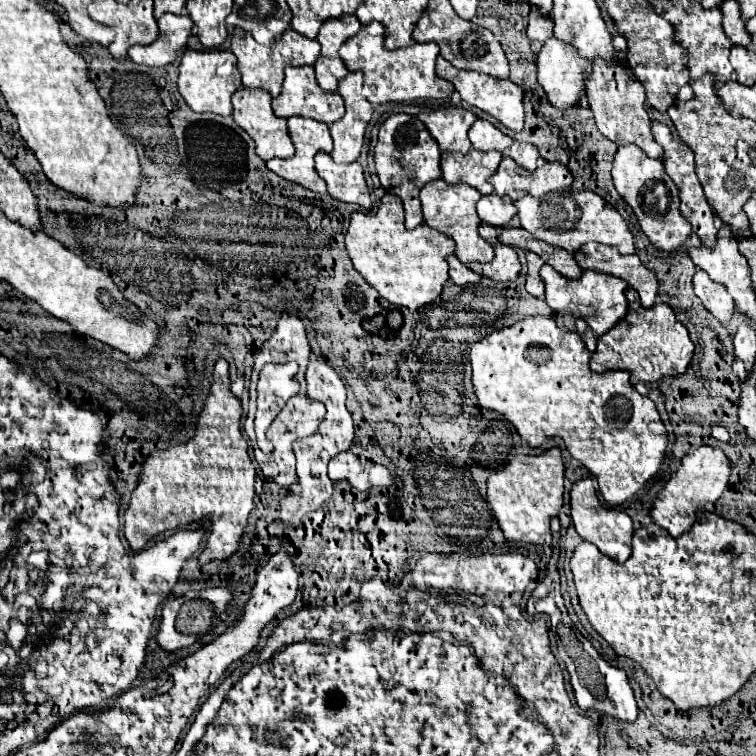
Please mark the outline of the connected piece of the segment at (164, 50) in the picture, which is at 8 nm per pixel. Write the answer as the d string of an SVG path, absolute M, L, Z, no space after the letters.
M164 14L158 18L160 26L160 36L156 42L148 46L132 46L128 50L128 56L136 64L146 64L146 66L166 66L174 62L178 50L186 46L186 40L192 34L192 20L188 16L180 14Z

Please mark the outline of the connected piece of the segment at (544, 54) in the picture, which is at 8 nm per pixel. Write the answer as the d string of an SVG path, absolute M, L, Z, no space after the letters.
M552 36L542 46L536 64L538 64L538 82L544 88L548 102L554 108L566 110L566 108L572 108L572 106L580 104L582 96L586 96L586 92L584 92L584 74L588 74L592 64L586 62L582 56L578 56L574 46L570 46L570 44L566 44L566 42Z

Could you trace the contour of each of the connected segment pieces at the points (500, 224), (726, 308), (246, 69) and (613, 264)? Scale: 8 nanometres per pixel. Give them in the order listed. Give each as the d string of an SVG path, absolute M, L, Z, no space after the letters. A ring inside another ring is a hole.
M498 194L482 196L476 208L482 224L490 224L496 228L504 228L510 222L510 218L516 214L514 202L508 196L498 196Z
M698 270L694 274L694 292L700 298L702 306L722 324L728 326L732 322L734 316L734 302L732 296L728 296L728 292L724 290L724 286L712 282L708 278L708 274L704 274L702 270Z
M288 28L282 35L277 36L270 46L260 46L252 36L246 36L246 34L240 36L234 32L230 50L238 58L238 70L240 70L244 86L264 88L272 96L278 96L280 84L282 84L282 70L287 66L314 65L320 54L320 44L316 40L308 40L302 34Z
M588 242L574 254L574 258L582 270L596 270L626 280L628 286L632 286L638 292L642 308L656 304L658 280L654 272L640 264L636 254L624 256L612 246Z

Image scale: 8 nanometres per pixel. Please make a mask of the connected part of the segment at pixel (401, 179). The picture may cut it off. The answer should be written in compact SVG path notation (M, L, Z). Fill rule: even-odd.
M394 114L390 116L378 132L378 142L374 148L374 162L376 162L376 174L380 178L382 188L388 194L396 194L406 212L406 230L414 230L418 224L422 224L422 208L418 200L420 188L430 182L438 180L440 174L440 150L436 142L430 138L426 126L410 114Z

